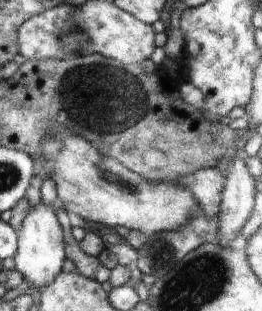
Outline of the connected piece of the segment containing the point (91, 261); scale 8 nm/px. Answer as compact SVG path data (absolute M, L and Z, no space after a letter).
M60 198L55 200L52 207L56 210L60 219L66 242L67 258L75 264L77 273L84 276L84 278L90 278L90 280L98 282L98 284L104 284L104 282L109 281L111 270L102 266L98 257L84 253L84 250L78 245L79 242L72 236L71 230L73 228L70 226L67 210L64 208Z

